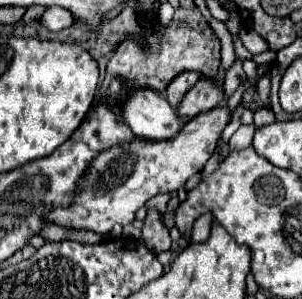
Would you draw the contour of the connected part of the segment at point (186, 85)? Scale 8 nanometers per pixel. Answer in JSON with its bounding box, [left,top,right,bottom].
[165,72,201,110]

